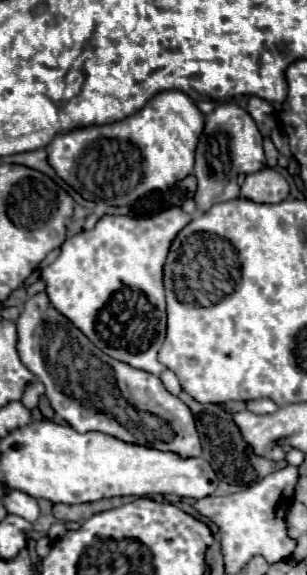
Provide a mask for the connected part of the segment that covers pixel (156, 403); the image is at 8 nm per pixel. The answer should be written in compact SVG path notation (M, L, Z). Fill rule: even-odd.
M35 293L27 299L17 319L17 351L25 367L45 385L45 395L51 401L55 413L61 419L65 419L75 431L99 431L125 443L153 447L159 451L171 451L183 459L201 455L201 443L189 407L179 397L171 395L163 387L159 377L139 371L117 359L111 359L103 351L99 351L71 321L67 321L51 305L47 293Z

